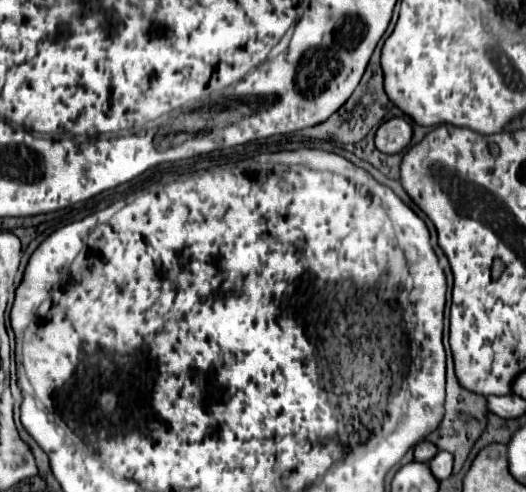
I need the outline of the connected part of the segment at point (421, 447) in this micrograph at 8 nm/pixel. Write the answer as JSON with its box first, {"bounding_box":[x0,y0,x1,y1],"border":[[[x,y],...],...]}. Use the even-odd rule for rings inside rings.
{"bounding_box":[414,441,438,463],"border":[[[420,441],[414,447],[414,461],[420,463],[428,463],[428,459],[432,459],[438,453],[438,447],[434,447],[434,443],[430,441]]]}

